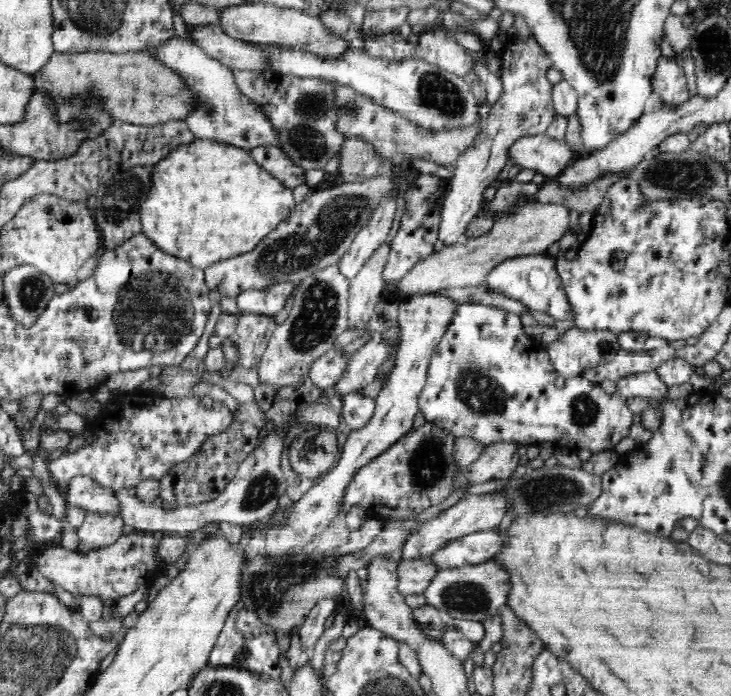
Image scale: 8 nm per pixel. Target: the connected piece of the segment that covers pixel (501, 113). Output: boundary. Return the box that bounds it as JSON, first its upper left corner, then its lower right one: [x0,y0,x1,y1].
[436,35,557,246]

